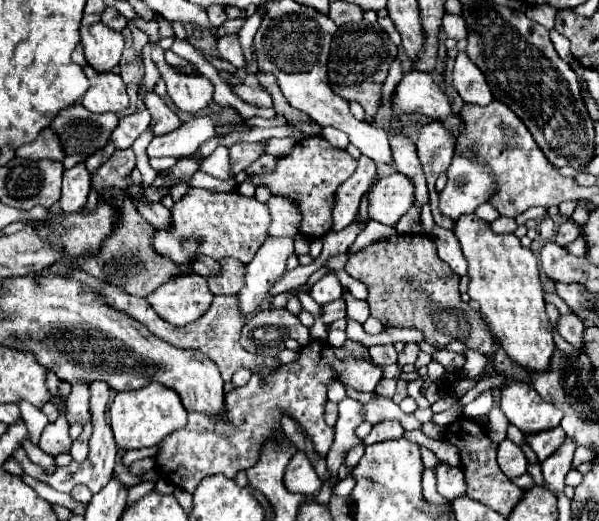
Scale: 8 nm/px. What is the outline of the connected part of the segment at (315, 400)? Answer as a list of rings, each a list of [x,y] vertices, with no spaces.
[[[311,341],[299,351],[295,363],[279,367],[267,377],[267,383],[253,373],[245,387],[225,393],[225,411],[221,417],[209,417],[203,413],[189,413],[187,425],[175,429],[159,443],[159,451],[153,457],[157,473],[189,493],[199,485],[203,477],[223,473],[225,477],[237,477],[239,471],[249,469],[257,463],[263,443],[273,435],[275,425],[281,423],[281,415],[291,415],[299,425],[305,427],[307,435],[315,443],[319,455],[325,455],[333,445],[333,429],[325,425],[323,411],[327,403],[327,383],[339,379],[357,391],[375,391],[381,379],[381,367],[371,365],[363,359],[367,347],[347,341],[345,347],[331,347],[327,341]]]

